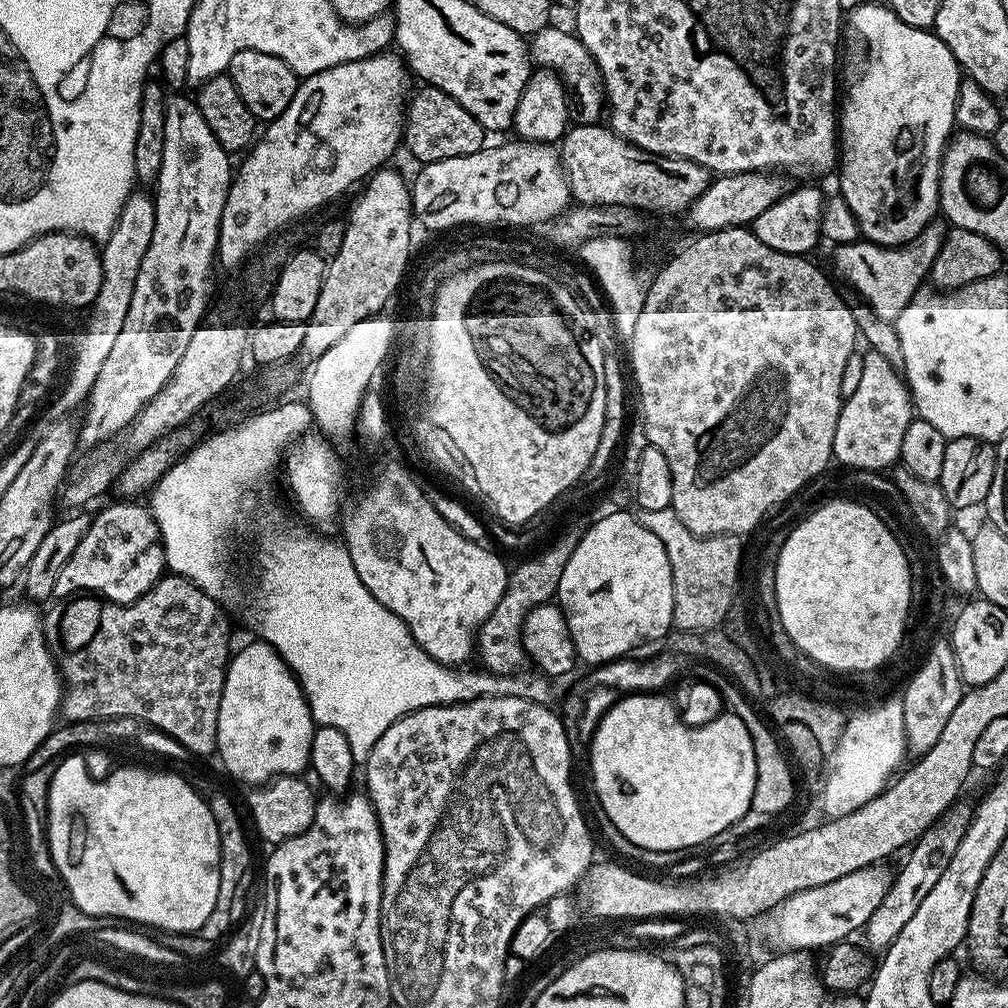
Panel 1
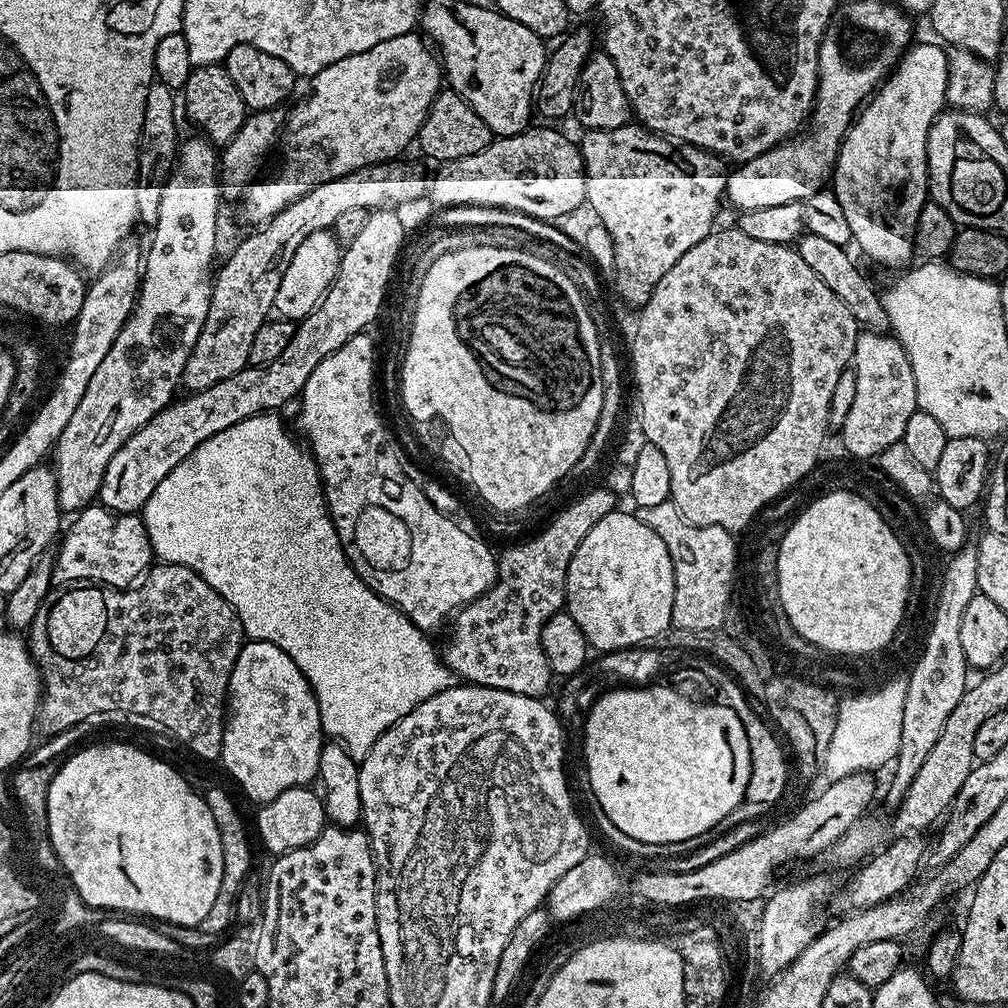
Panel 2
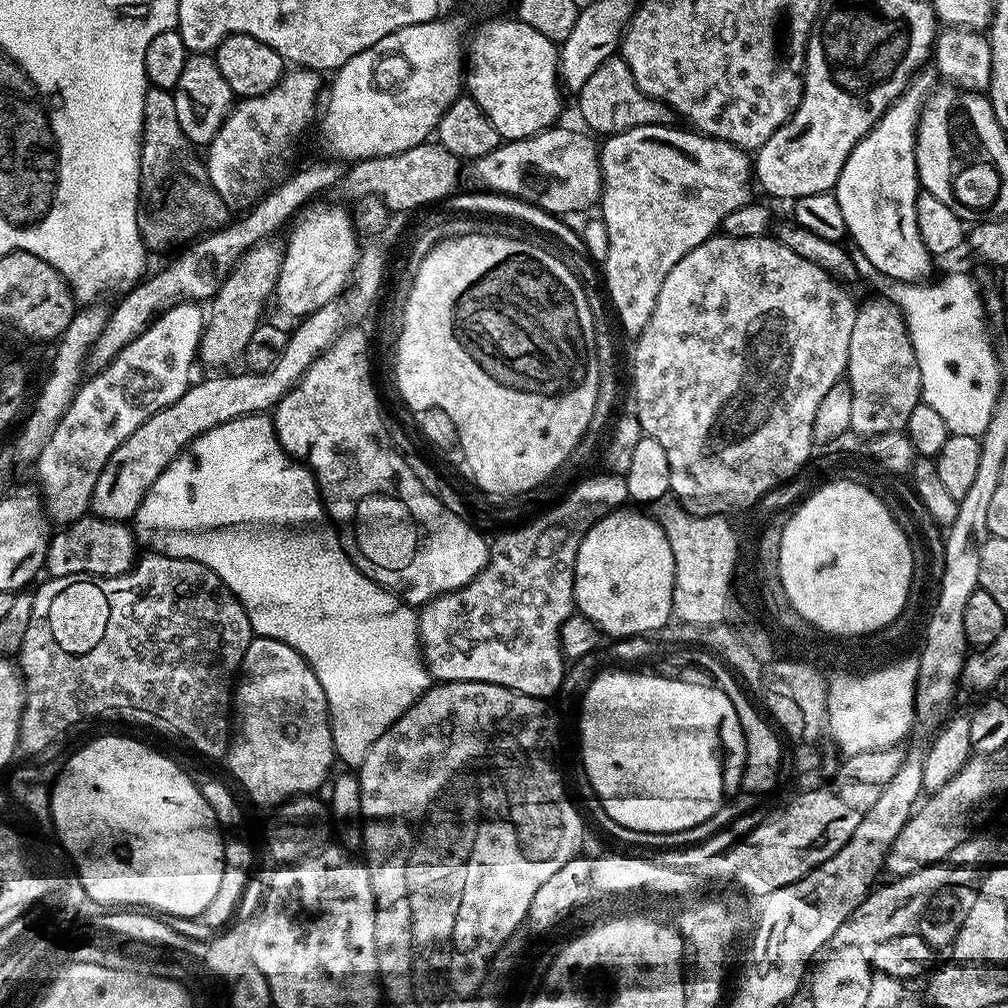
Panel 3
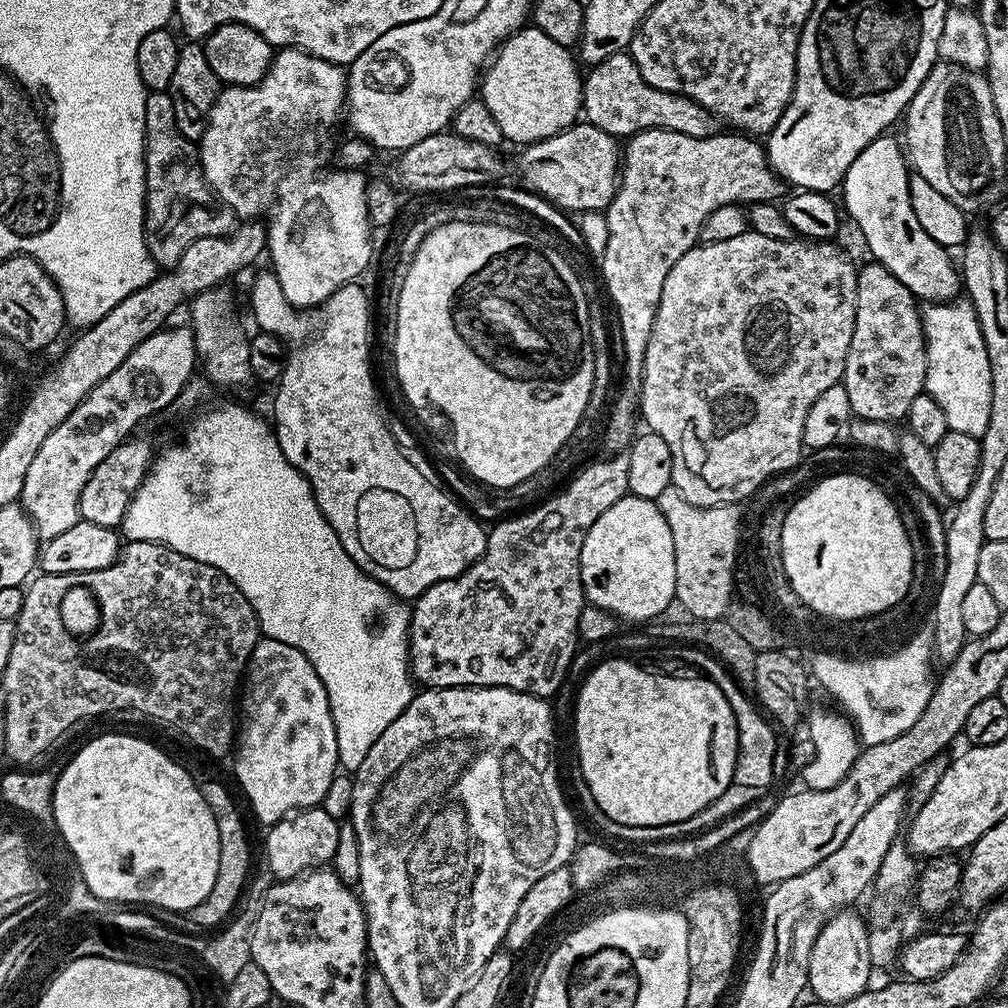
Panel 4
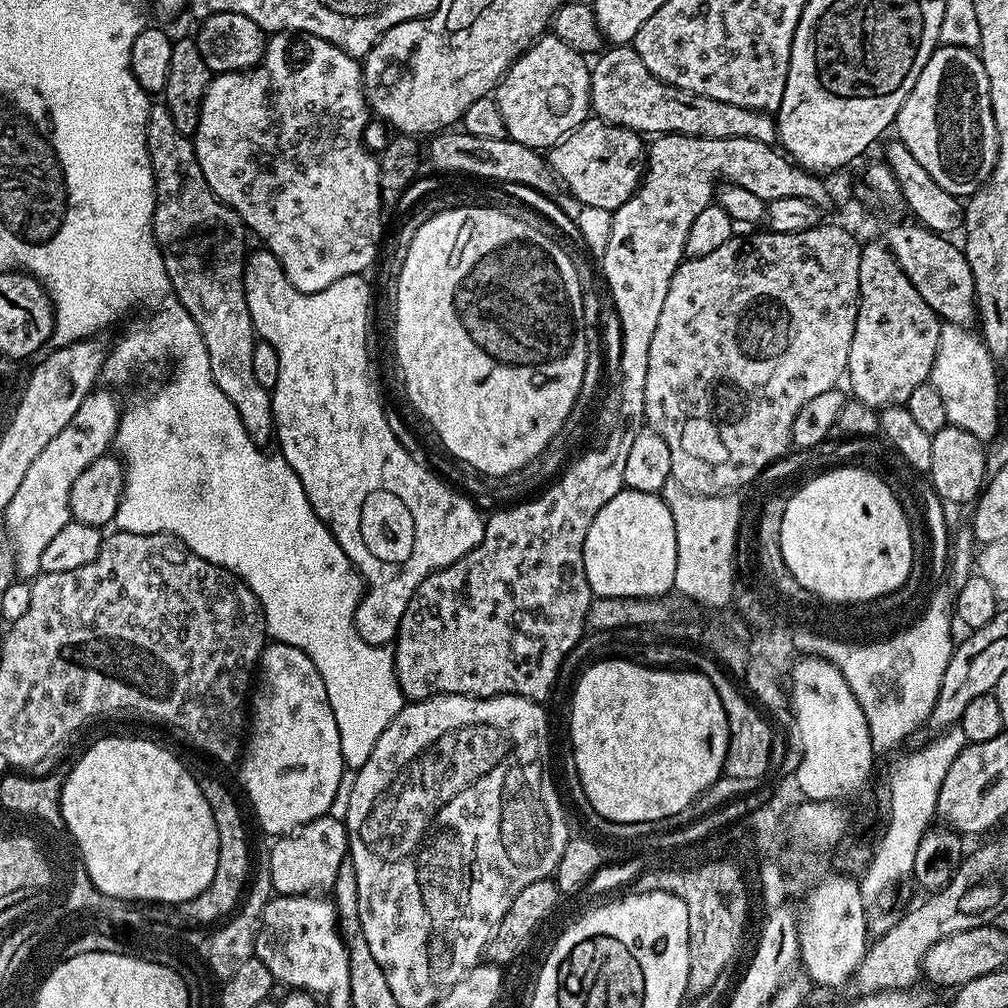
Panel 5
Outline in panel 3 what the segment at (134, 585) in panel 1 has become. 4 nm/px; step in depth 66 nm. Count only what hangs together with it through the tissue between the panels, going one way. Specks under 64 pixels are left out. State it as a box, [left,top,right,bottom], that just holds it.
[46,515,138,577]

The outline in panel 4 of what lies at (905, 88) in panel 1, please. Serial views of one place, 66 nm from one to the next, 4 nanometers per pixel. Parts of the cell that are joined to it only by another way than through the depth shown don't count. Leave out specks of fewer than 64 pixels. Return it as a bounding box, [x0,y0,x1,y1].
[842,134,962,302]

